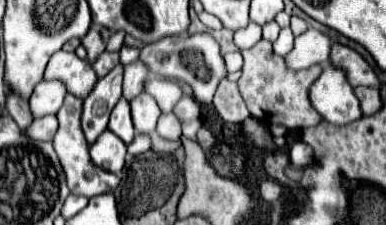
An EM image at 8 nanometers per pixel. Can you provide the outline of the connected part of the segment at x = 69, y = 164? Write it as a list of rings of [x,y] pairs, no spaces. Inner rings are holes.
[[[66,93],[64,97],[64,105],[60,107],[60,111],[56,113],[58,117],[58,131],[52,139],[52,145],[54,145],[54,151],[60,159],[60,165],[64,169],[64,175],[66,175],[66,183],[68,183],[68,189],[76,195],[84,195],[84,197],[94,197],[94,195],[100,195],[100,193],[106,193],[106,191],[112,191],[116,189],[116,185],[120,183],[120,179],[110,173],[110,171],[104,171],[100,167],[96,167],[88,155],[88,141],[84,137],[84,131],[80,127],[80,117],[82,117],[82,101],[80,97],[74,97],[72,93]]]

